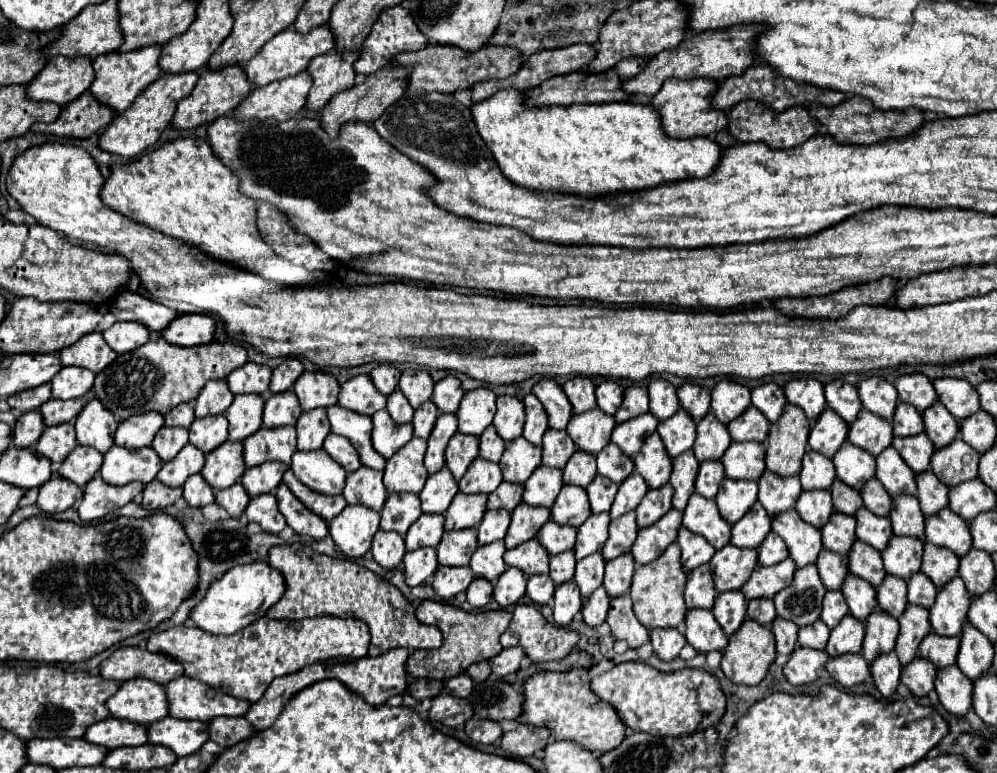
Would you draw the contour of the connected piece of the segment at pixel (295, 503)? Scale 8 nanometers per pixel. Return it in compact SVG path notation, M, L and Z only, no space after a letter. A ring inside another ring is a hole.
M281 483L277 487L277 501L279 501L279 511L283 513L287 525L303 537L311 537L311 539L323 539L327 535L327 521L321 519L319 515L313 515L313 511L305 509L305 505L289 491L289 487L285 487L285 483Z

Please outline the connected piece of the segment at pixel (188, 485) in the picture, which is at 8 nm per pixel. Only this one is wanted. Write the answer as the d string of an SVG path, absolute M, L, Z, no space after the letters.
M199 473L191 475L191 477L185 481L183 489L185 489L185 491L183 491L183 499L185 499L191 507L205 507L205 505L209 505L209 503L215 501L213 489L205 483L205 479L203 479Z

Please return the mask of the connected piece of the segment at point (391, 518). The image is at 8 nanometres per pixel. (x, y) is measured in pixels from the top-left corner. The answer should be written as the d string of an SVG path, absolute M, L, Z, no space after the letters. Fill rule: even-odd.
M391 493L381 509L381 529L405 535L415 519L421 515L419 497L413 493Z

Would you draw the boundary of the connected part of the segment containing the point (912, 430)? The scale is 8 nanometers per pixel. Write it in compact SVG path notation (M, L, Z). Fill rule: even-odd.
M899 403L893 415L893 433L895 437L913 437L923 433L923 419L909 403Z

